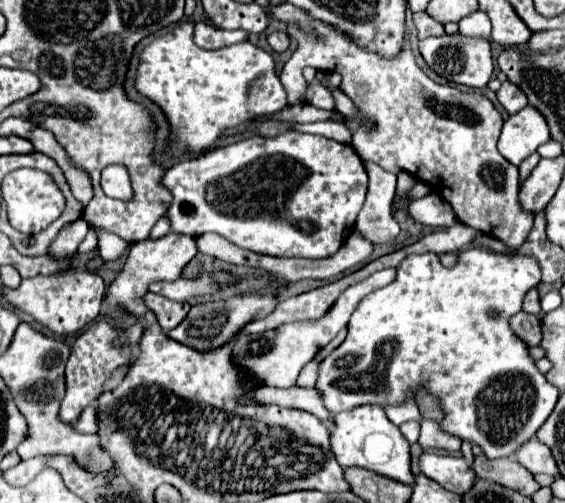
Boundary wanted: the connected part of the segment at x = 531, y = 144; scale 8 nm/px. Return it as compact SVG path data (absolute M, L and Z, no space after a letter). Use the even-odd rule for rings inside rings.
M527 105L523 111L511 115L503 123L497 147L511 165L521 165L537 151L539 145L547 143L549 139L549 127L545 119L539 115L539 111Z

